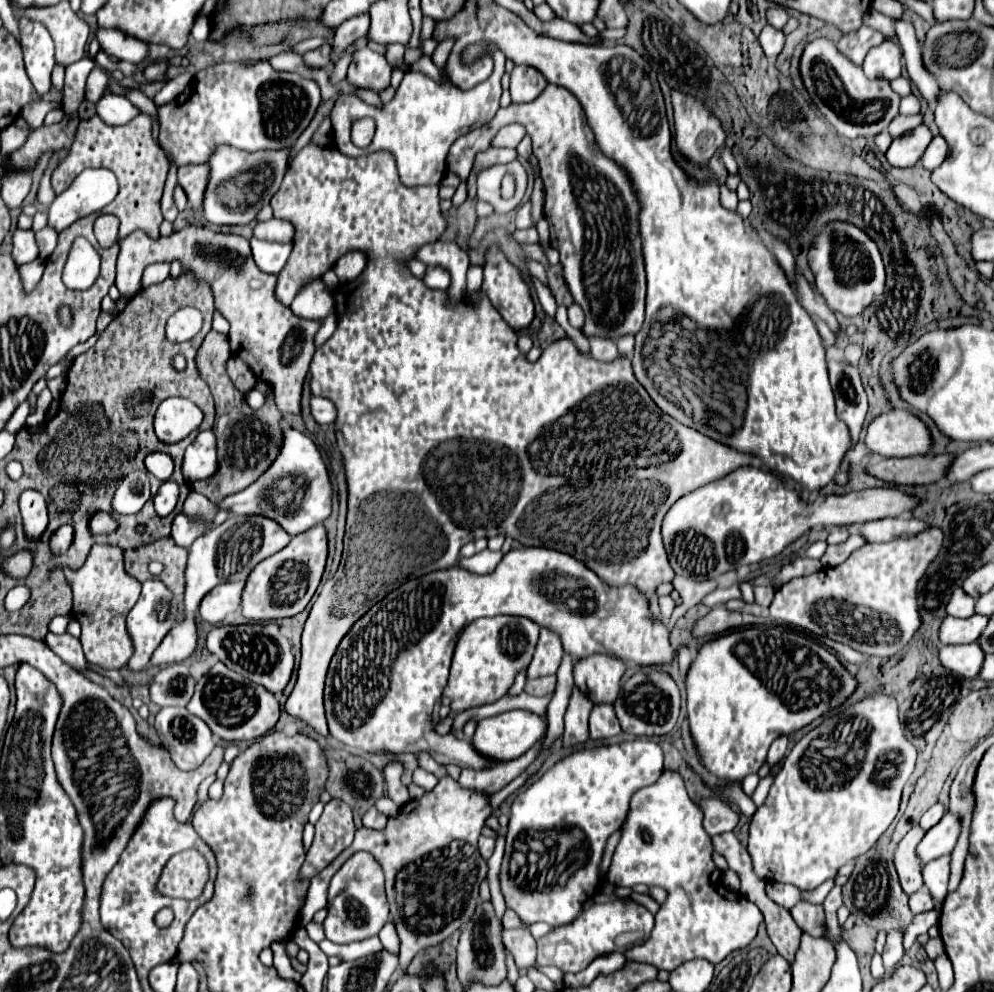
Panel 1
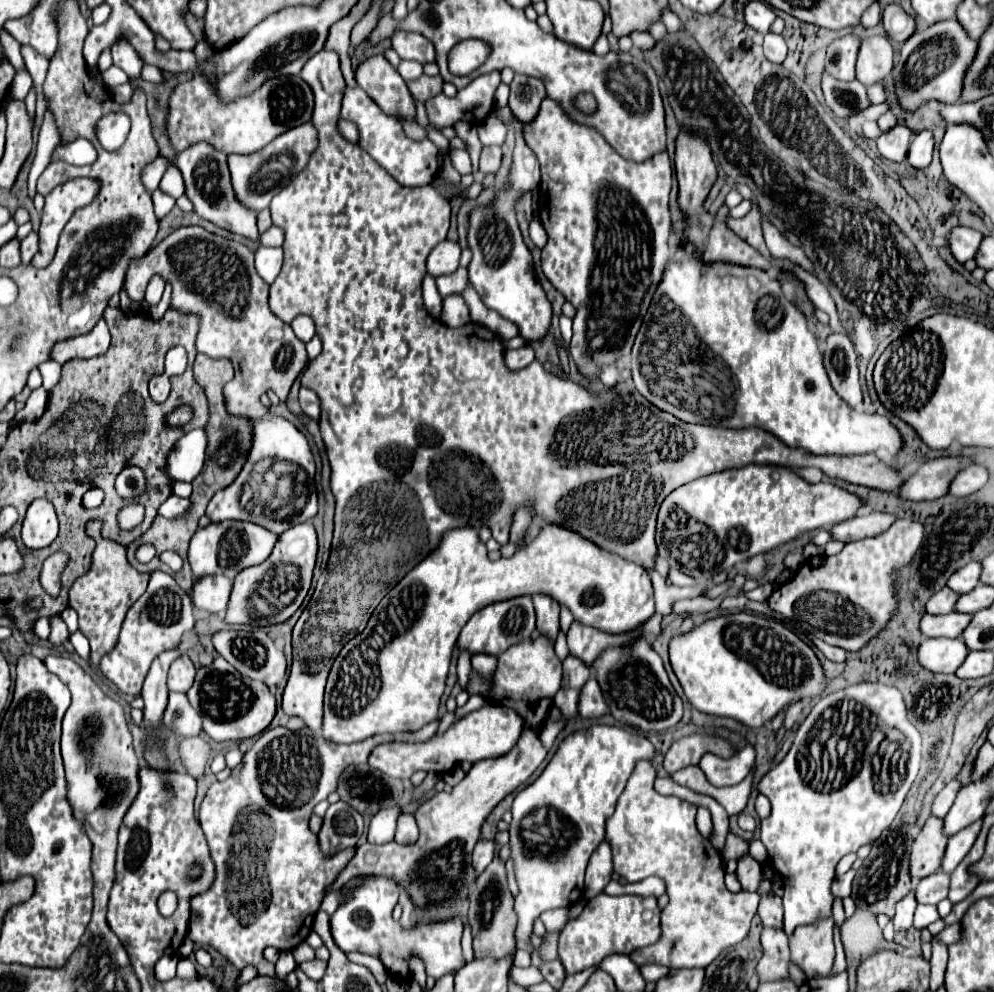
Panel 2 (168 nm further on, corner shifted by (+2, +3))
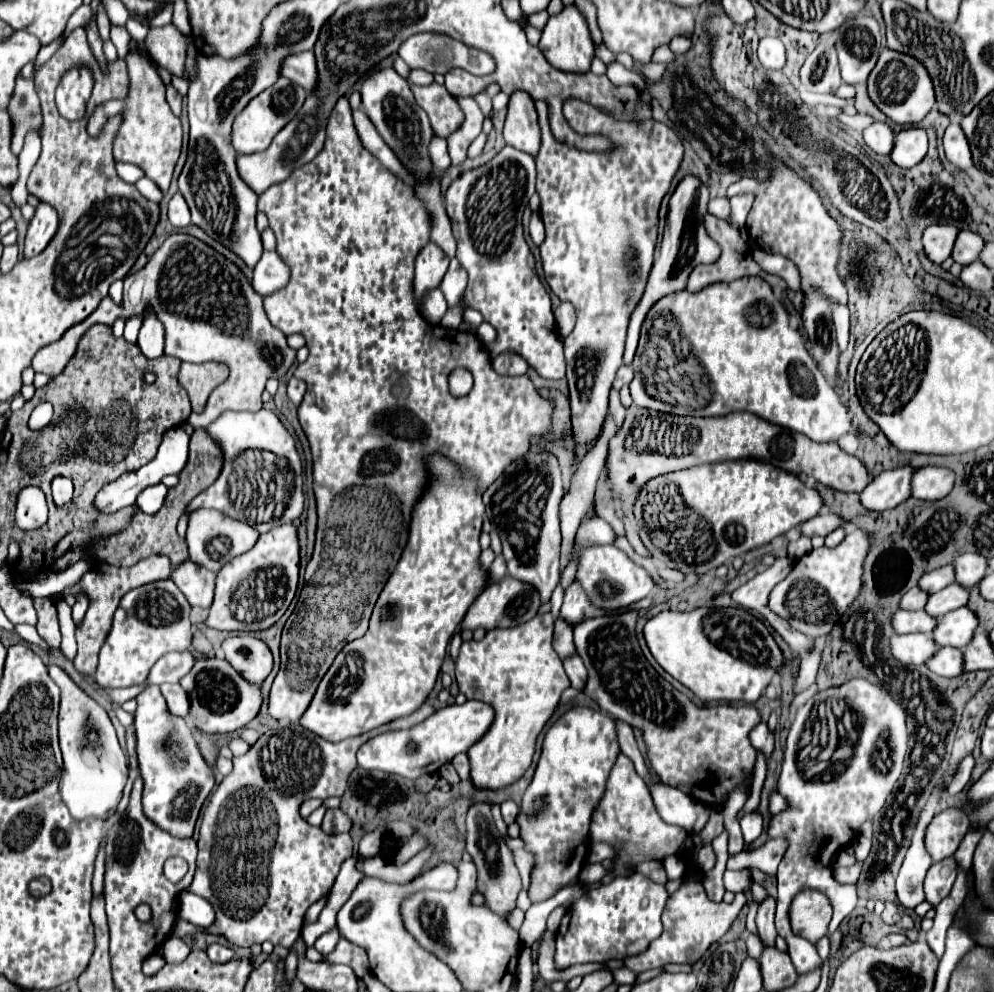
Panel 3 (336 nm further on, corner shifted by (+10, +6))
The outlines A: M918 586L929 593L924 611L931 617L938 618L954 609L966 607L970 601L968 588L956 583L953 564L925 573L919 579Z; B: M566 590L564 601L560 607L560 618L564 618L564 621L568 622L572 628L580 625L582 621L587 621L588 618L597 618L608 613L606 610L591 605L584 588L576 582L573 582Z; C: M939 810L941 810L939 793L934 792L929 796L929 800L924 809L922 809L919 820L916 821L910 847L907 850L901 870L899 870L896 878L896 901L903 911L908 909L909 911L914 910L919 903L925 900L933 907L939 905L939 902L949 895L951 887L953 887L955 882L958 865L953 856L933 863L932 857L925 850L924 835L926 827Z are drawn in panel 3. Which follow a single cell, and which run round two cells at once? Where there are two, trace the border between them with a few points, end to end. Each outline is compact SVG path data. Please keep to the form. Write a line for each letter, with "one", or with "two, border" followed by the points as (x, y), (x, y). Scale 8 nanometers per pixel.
A: two, border (955, 583), (947, 584), (929, 595)
B: one
C: two, border (933, 863), (923, 878), (923, 893), (926, 899)

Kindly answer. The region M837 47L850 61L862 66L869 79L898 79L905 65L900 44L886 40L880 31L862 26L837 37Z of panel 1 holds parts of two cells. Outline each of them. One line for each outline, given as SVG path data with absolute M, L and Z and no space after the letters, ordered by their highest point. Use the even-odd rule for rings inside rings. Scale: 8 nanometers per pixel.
M862 26L856 31L850 31L837 37L837 47L850 61L862 66L867 52L873 47L881 45L886 37L872 27Z
M884 40L881 45L873 47L863 60L864 75L869 79L898 79L902 76L905 65L904 51L900 44Z

